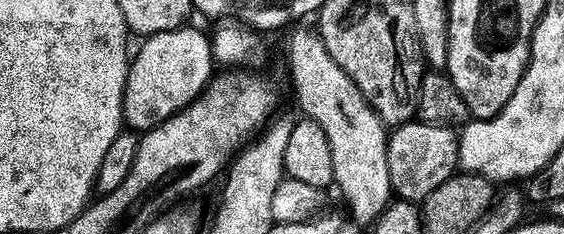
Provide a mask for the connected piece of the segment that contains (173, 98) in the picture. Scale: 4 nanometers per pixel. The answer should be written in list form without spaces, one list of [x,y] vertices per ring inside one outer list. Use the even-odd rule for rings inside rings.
[[[190,23],[153,28],[129,45],[115,101],[116,120],[123,129],[144,131],[153,120],[166,116],[178,104],[177,100],[185,101],[197,89],[212,59],[211,37],[205,27]]]

